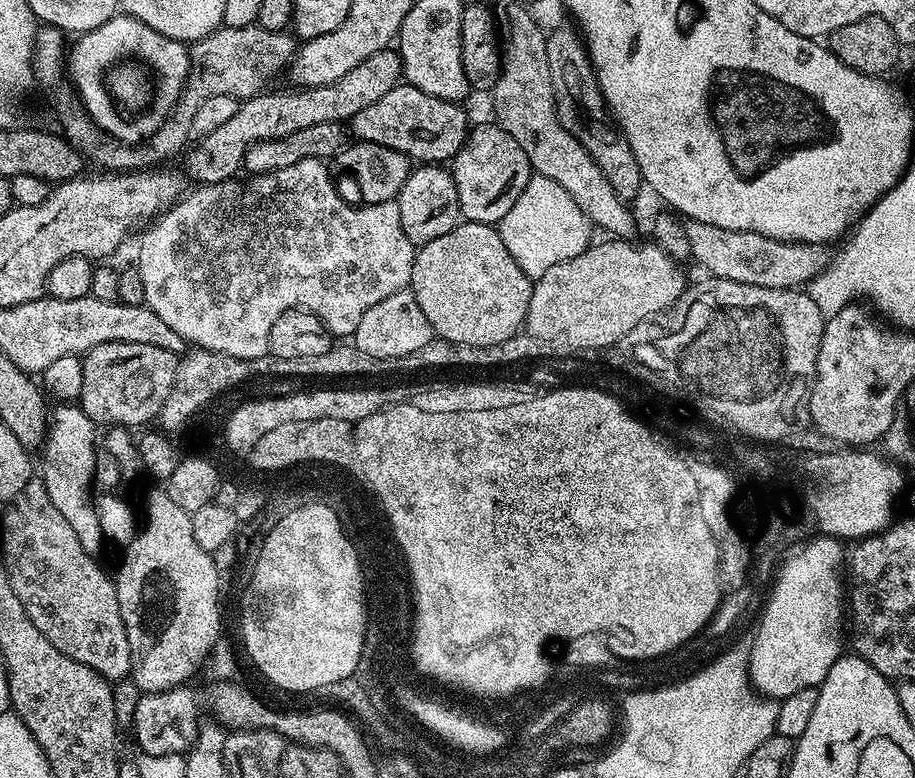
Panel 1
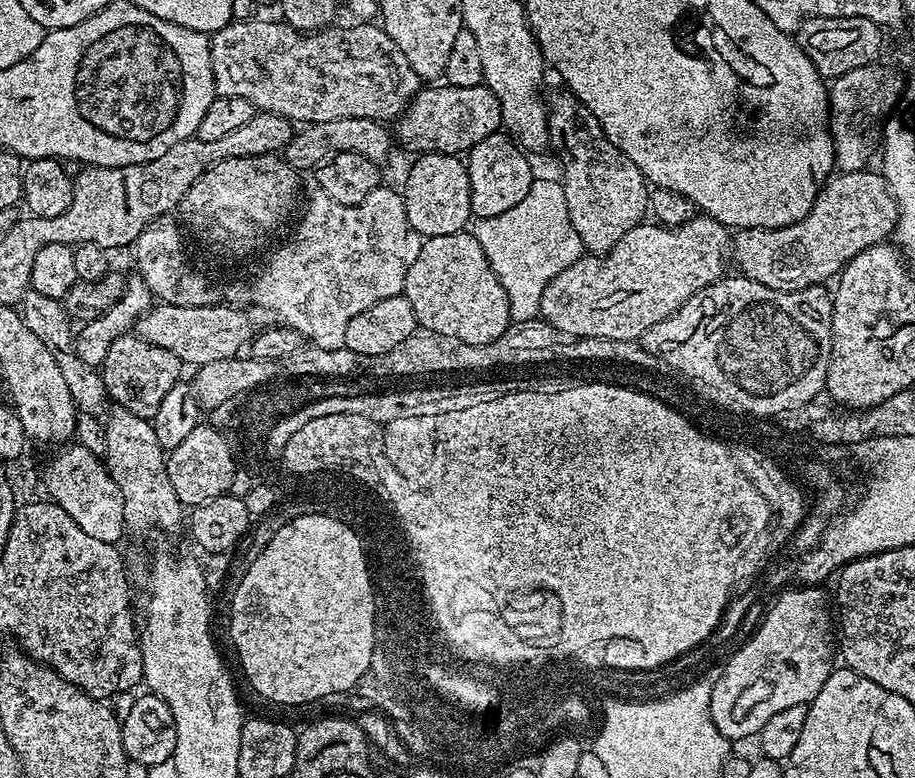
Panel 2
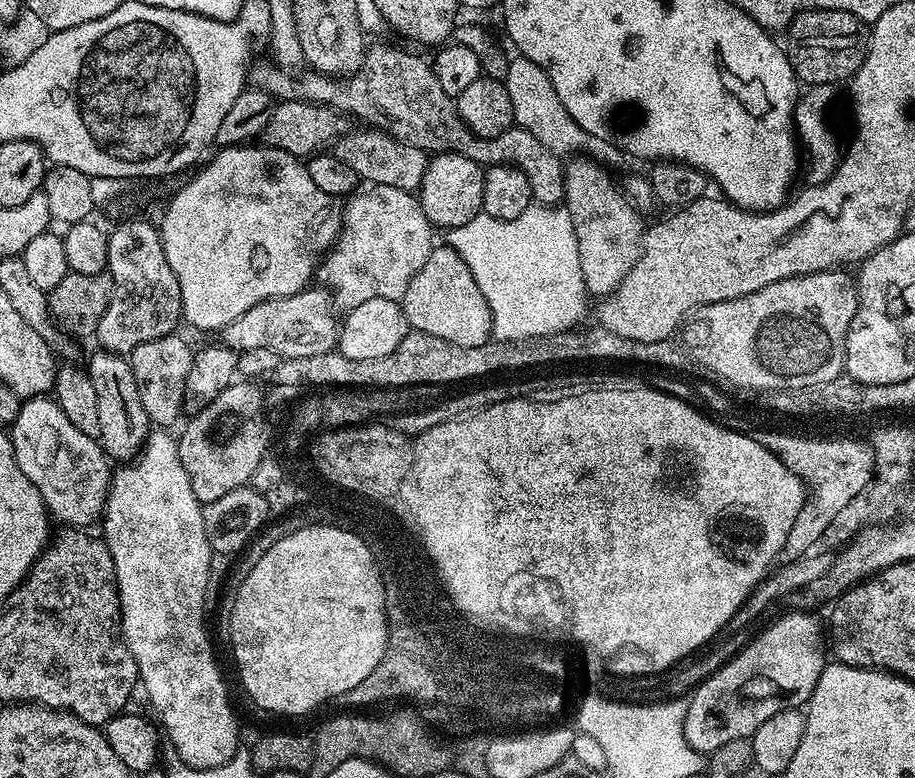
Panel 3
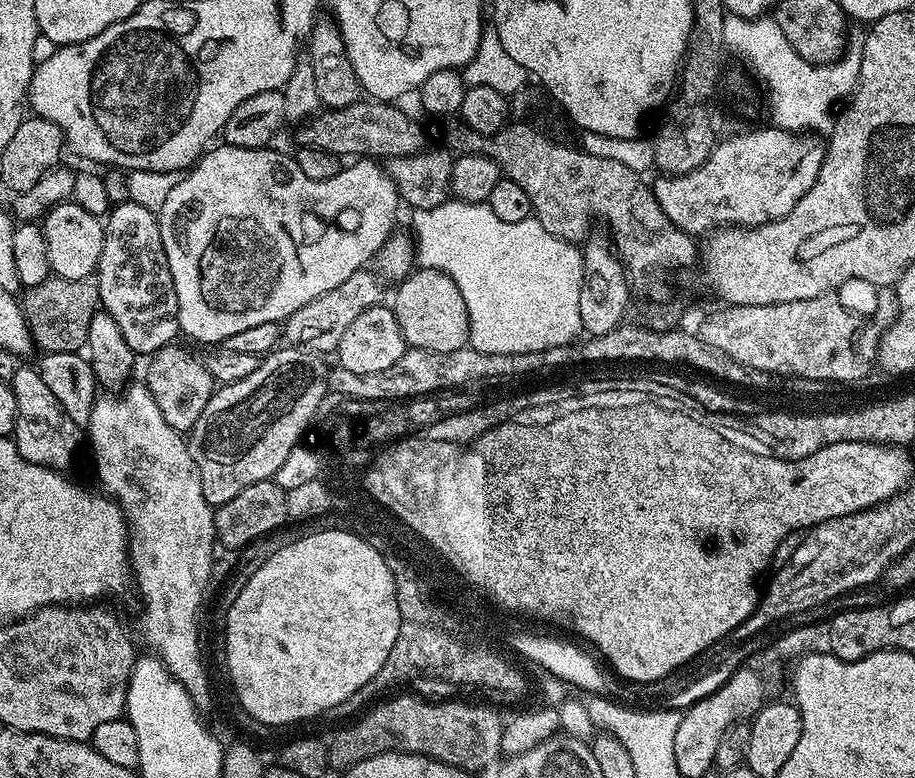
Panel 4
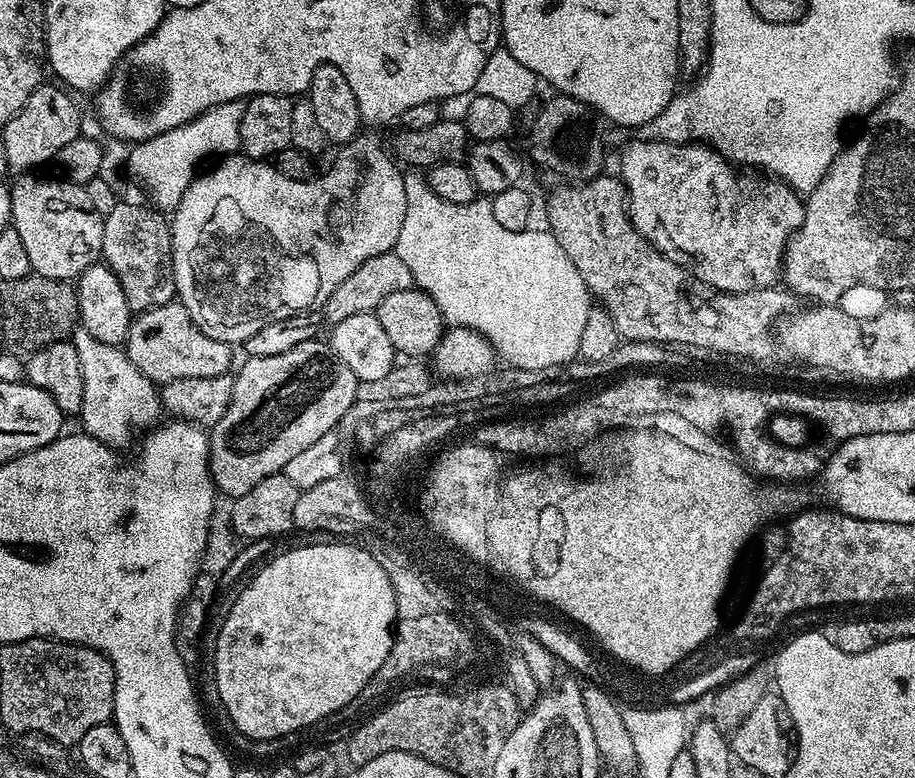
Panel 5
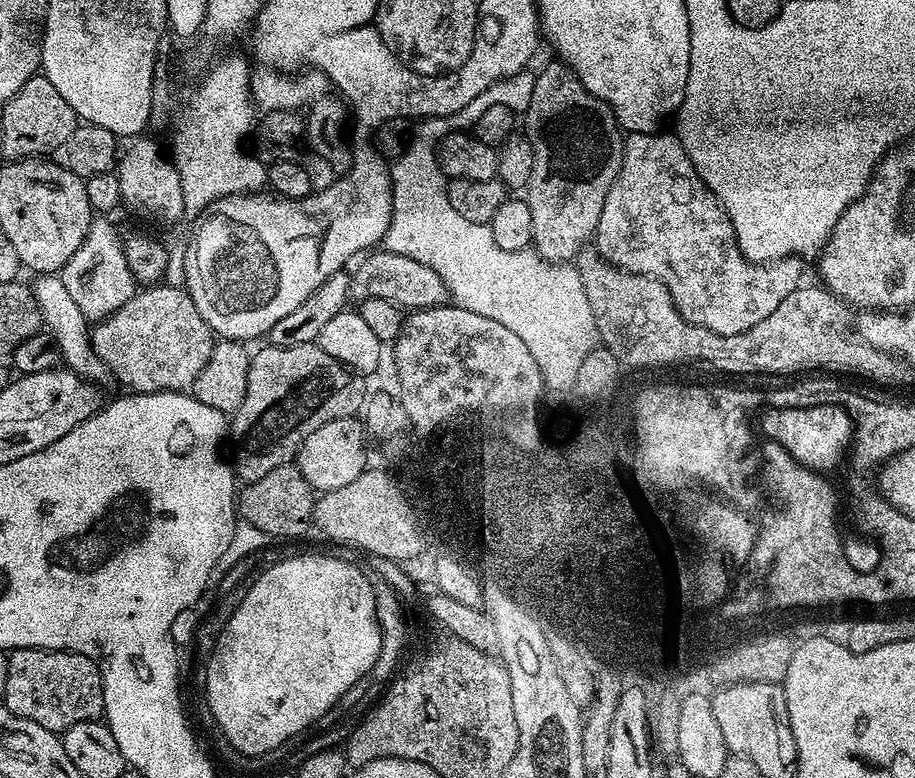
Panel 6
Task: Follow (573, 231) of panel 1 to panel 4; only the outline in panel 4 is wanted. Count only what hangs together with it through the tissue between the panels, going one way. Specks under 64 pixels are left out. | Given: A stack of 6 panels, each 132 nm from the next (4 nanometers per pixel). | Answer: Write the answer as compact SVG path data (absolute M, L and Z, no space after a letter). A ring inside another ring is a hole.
M449 198L442 206L434 206L434 210L415 210L412 215L411 235L414 237L414 256L419 267L433 268L444 272L462 290L462 302L466 302L468 311L468 344L486 354L526 354L527 352L545 352L563 344L572 344L576 335L582 332L582 314L578 314L578 294L584 288L584 257L575 243L550 234L540 225L540 221L529 218L522 222L502 222L488 203L465 204L462 200Z

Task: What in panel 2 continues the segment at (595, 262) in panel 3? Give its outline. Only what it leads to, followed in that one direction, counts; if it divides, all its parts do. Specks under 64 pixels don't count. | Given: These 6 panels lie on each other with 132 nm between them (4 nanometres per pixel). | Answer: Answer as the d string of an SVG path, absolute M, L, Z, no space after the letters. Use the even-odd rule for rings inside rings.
M563 95L558 97L553 104L551 101L548 108L548 138L551 147L553 149L556 147L561 152L560 160L564 163L562 183L574 230L578 230L578 238L584 243L589 253L603 254L614 246L618 246L622 234L626 234L626 230L634 230L634 226L641 224L649 215L650 185L645 180L642 170L638 170L638 166L634 166L634 162L630 162L630 158L626 158L626 154L622 154L622 150L614 146L610 138L606 138L598 118L594 118L594 114L586 110L583 102L577 96Z

